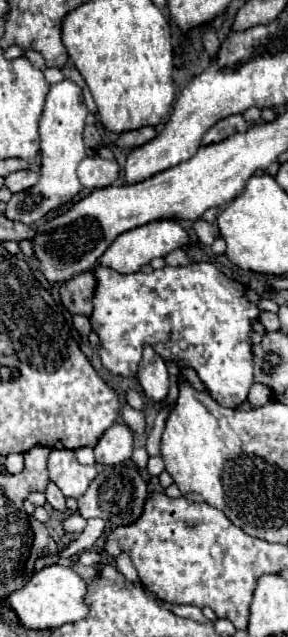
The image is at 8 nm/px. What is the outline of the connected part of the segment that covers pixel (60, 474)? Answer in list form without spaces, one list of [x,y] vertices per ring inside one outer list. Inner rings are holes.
[[[53,449],[49,455],[49,477],[67,499],[83,497],[95,475],[97,469],[81,465],[69,449]]]

